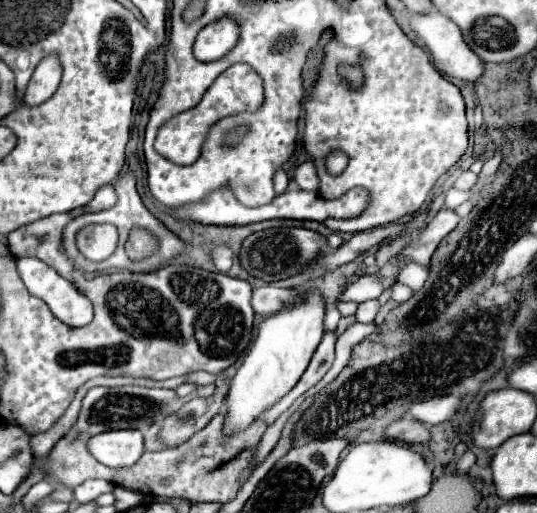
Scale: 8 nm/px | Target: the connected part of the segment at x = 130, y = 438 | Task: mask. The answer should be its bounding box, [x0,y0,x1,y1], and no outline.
[89,430,143,468]

